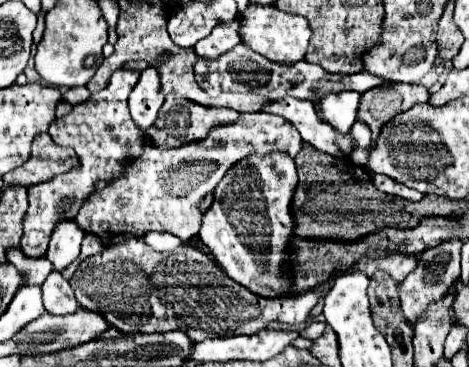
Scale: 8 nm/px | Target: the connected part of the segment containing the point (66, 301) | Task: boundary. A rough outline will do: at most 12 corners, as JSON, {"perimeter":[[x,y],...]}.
{"perimeter":[[54,271],[42,283],[46,311],[82,309],[70,283]]}

